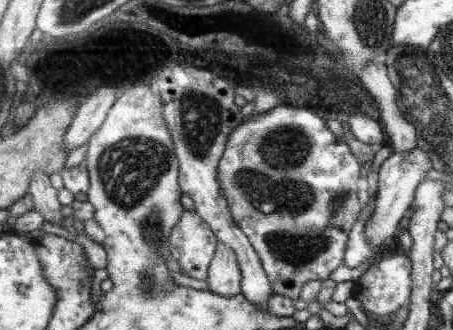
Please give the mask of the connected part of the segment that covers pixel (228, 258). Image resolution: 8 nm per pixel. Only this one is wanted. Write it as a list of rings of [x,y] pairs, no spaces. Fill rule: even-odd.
[[[219,242],[216,248],[216,256],[208,268],[206,281],[209,290],[231,298],[241,293],[241,278],[235,252],[223,242]]]

